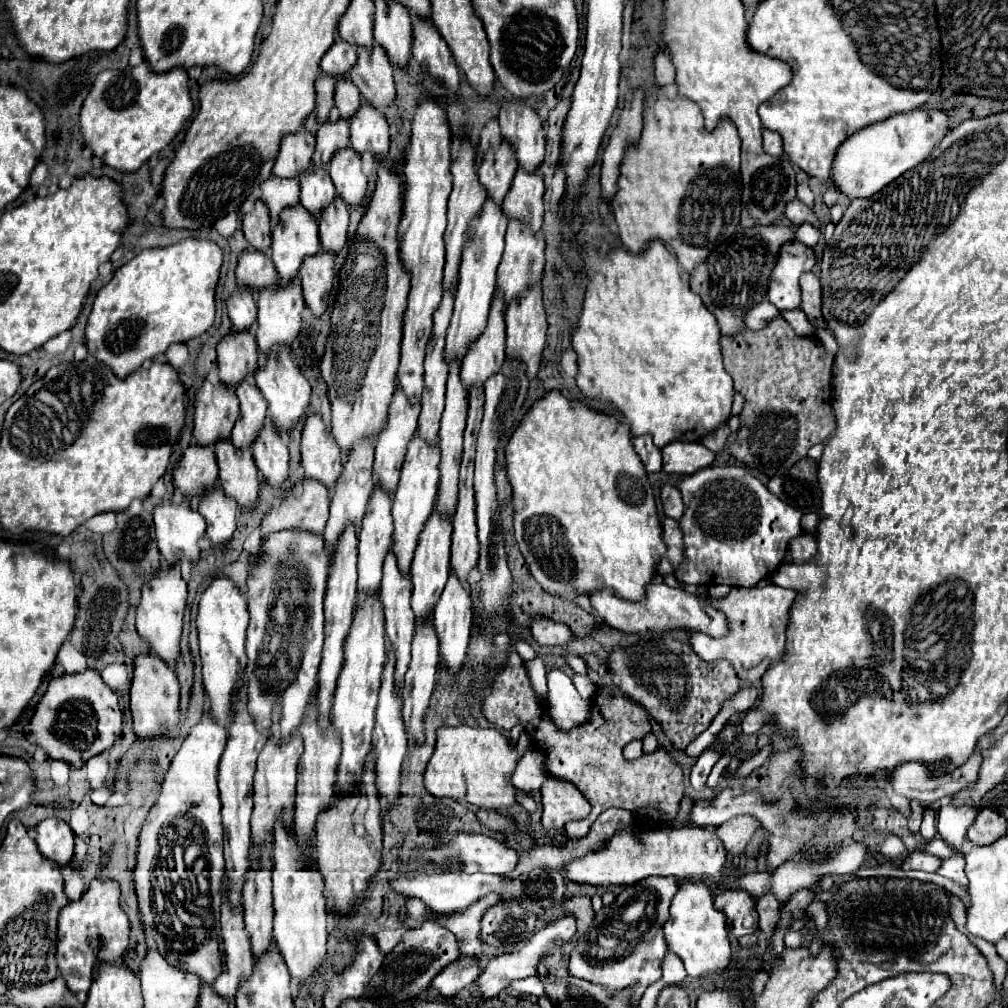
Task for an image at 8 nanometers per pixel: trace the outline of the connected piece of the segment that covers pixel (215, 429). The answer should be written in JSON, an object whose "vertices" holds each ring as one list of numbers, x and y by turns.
{"vertices":[[208,380,196,392,196,408,194,408,194,438,198,446,214,446,218,440,228,440,238,420,238,398,232,388,224,388,222,384,212,386]]}

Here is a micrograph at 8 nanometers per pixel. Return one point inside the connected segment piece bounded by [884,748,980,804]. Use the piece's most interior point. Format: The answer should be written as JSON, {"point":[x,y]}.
{"point":[915,781]}

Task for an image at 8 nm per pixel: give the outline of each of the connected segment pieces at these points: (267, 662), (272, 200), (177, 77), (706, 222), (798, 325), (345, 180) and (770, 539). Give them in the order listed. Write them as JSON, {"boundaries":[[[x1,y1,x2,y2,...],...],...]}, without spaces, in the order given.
{"boundaries":[[[282,530,268,536,264,544,262,556,254,558,248,576,248,612,250,612,250,626,246,636,246,656,248,668,244,674,248,686,248,712,252,716,254,726,258,732,268,734,272,728,272,710,276,706,282,708,280,716,280,734,284,742,290,738,294,730,300,728,304,710,316,690,316,672,322,656,322,642,324,642,324,592,328,580,328,552,324,550,322,536,314,536,310,532,298,530]],[[268,178,260,186,260,200,270,210,272,224,280,222,280,212,300,204,300,182,298,178]],[[148,62,136,68,104,70,98,74,88,98,80,112,80,126,84,142,94,150,104,164,134,172,152,154,166,148,176,134,184,128,184,122,192,116,194,104,188,88,188,72,178,66,164,74,150,70]],[[658,94,656,104,644,110,644,130,636,148,624,156,618,180,618,192,612,200,614,216,618,216,620,240,624,246,642,254,652,240,662,240,674,248,680,266,686,272,692,272,700,260,706,260,716,242,726,234,732,234,740,224,740,136,736,126,730,120,724,120,710,134,704,128,702,110,688,98,676,96,668,100,664,94]],[[800,309,780,310,782,317,790,324,794,331,800,336,814,335,816,327,807,319]],[[352,148,336,152,336,156,328,166,328,172,332,176,338,196,344,200,346,206,358,208,366,202,368,180,362,174,360,156]],[[710,466,692,476,686,476,678,484,684,498,684,520,680,528,684,532,686,558,676,570,676,578,686,584,728,584,728,586,746,586,752,588,760,580,772,576,776,568,784,562,790,540,804,534,802,514,796,508,784,504,780,498,772,496,768,488,752,476,744,466]]]}

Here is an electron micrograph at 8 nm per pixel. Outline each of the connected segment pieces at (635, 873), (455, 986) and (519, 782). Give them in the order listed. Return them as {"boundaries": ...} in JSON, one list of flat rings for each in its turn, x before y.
{"boundaries":[[[684,826,672,830,652,830,652,832,616,832,610,842,594,854,584,856,582,860,570,862,564,872,572,882,586,882,594,886,610,884,636,884,646,876,676,876,680,880,696,876,718,876,726,864,726,848,718,838,714,828]],[[460,958,452,964,448,964,448,968,444,968,434,980,432,980,432,988,444,996,444,998,452,998,454,994,458,994,464,988,470,988,478,978,480,978,482,966,476,958]],[[532,748,518,762,512,776,512,784,532,794,544,784,546,778,548,778,548,772,544,772,544,752,540,752,540,748]]]}

